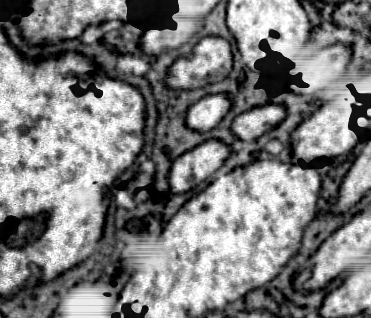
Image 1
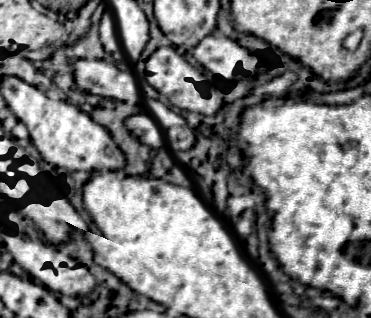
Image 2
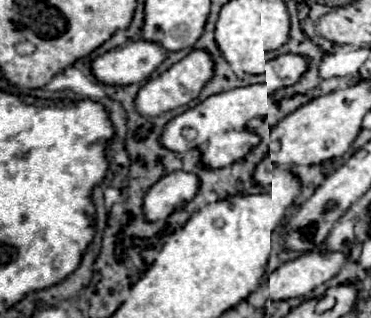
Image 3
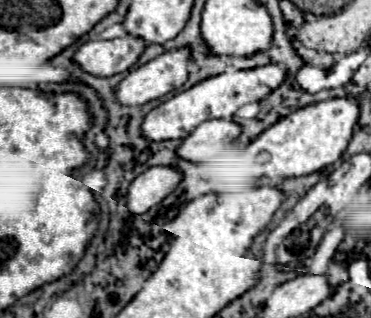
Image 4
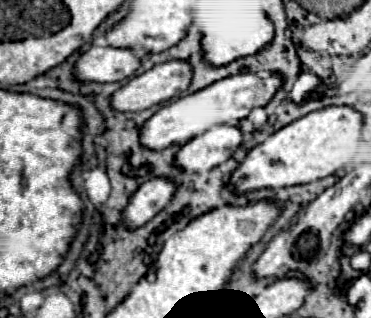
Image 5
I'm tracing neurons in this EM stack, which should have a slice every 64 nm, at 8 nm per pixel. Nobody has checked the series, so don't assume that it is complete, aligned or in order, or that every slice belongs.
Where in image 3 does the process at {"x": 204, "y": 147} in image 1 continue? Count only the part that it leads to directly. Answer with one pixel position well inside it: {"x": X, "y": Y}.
{"x": 173, "y": 191}

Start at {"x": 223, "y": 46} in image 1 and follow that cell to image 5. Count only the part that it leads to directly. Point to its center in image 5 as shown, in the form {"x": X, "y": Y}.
{"x": 164, "y": 82}

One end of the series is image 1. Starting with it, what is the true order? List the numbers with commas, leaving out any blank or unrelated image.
1, 2, 3, 4, 5

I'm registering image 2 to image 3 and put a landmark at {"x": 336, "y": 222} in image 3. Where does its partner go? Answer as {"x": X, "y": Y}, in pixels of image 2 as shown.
{"x": 31, "y": 223}

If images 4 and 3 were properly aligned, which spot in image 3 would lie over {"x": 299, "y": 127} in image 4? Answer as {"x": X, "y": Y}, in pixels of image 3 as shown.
{"x": 308, "y": 120}

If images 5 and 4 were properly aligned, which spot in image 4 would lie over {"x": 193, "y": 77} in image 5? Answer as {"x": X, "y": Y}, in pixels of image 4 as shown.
{"x": 184, "y": 74}

